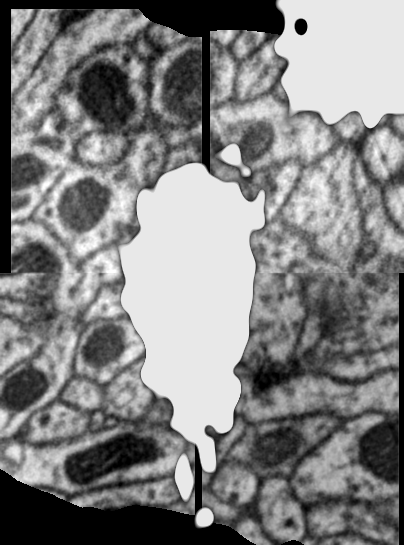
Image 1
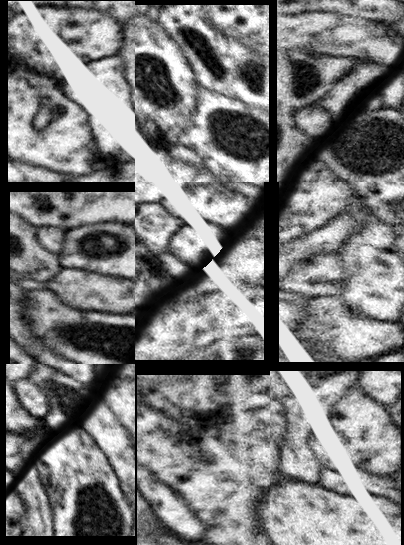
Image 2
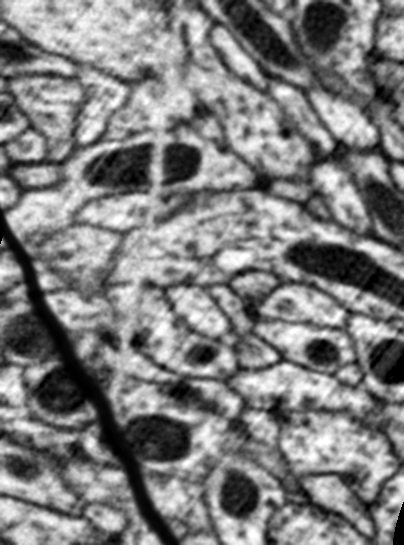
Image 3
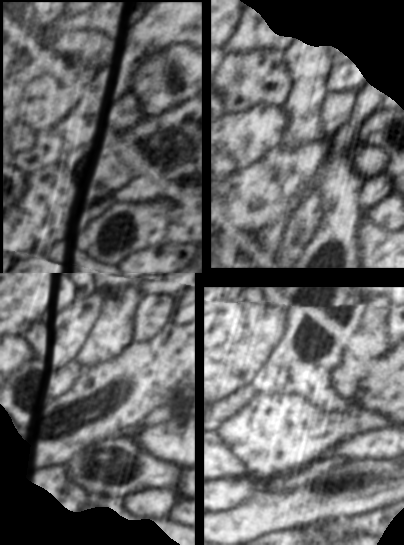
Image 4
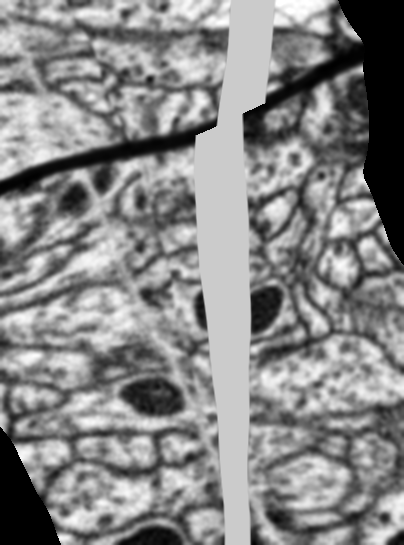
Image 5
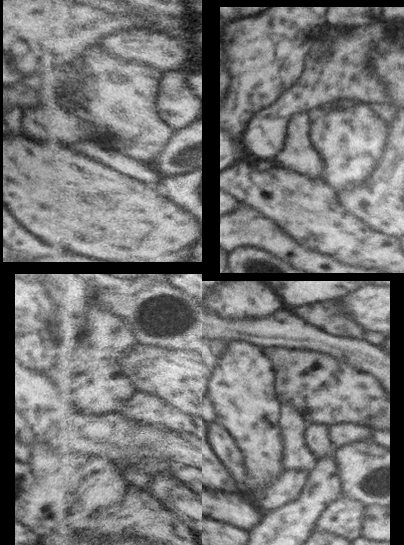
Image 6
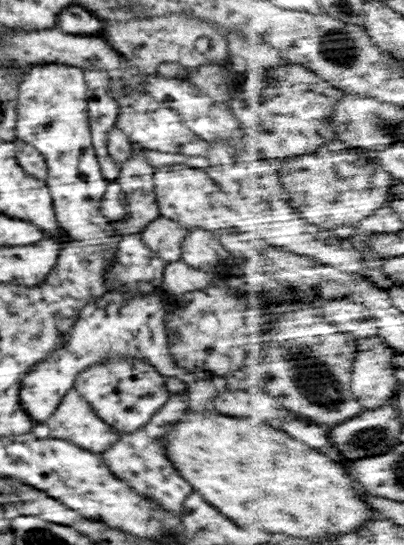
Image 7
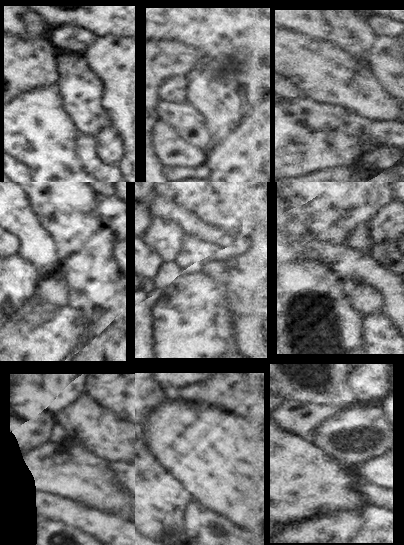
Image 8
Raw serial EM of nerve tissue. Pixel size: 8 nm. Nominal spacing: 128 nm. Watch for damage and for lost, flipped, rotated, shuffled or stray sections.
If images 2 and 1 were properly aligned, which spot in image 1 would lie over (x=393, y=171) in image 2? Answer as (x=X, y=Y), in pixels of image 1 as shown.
(x=217, y=68)

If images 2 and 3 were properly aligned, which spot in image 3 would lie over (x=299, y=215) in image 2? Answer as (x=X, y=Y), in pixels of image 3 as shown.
(x=84, y=307)

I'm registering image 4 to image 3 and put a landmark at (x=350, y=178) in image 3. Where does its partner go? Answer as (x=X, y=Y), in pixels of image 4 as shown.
(x=185, y=452)

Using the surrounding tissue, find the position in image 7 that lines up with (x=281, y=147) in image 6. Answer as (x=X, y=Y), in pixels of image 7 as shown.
(x=59, y=414)

